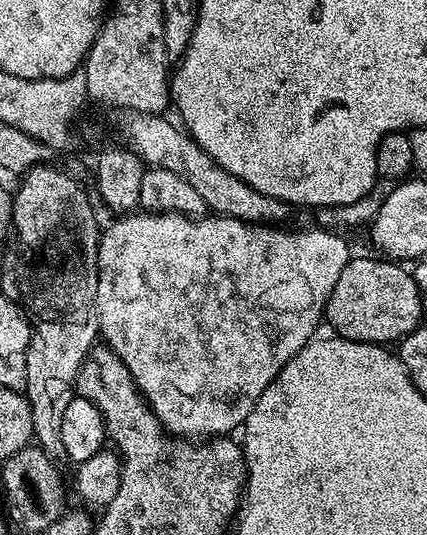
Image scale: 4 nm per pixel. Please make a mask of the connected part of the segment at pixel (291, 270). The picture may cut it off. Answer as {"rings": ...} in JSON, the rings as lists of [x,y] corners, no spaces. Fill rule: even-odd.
{"rings":[[[167,211],[167,212],[164,212],[164,213],[140,213],[140,214],[141,214],[141,215],[137,215],[137,214],[138,214],[138,213],[125,213],[125,214],[122,214],[122,215],[121,215],[121,216],[120,216],[120,217],[117,217],[117,218],[115,218],[115,219],[117,219],[117,220],[115,220],[115,221],[114,221],[114,223],[113,223],[113,224],[111,224],[111,225],[110,225],[110,227],[109,227],[109,228],[107,228],[107,229],[106,229],[106,231],[105,231],[105,228],[104,228],[104,230],[102,230],[102,231],[101,231],[101,232],[100,232],[100,235],[99,235],[99,238],[98,238],[98,240],[97,240],[97,297],[96,297],[96,300],[95,300],[95,302],[96,302],[96,305],[97,305],[97,321],[98,321],[98,324],[99,324],[99,335],[100,335],[100,338],[101,338],[101,339],[102,339],[102,340],[104,340],[104,342],[105,342],[105,343],[106,343],[106,344],[107,344],[107,345],[108,345],[108,347],[109,347],[109,348],[111,348],[111,350],[113,350],[113,352],[114,352],[114,353],[115,353],[115,354],[117,354],[117,355],[118,355],[118,356],[119,356],[119,357],[120,357],[120,358],[121,358],[121,360],[122,360],[122,361],[123,361],[123,365],[127,365],[127,369],[128,369],[128,370],[129,370],[129,372],[130,372],[130,373],[131,373],[131,377],[132,377],[132,378],[133,378],[133,380],[134,380],[134,381],[135,381],[135,385],[136,385],[136,386],[137,386],[137,387],[138,387],[138,389],[139,389],[139,390],[140,390],[140,391],[141,391],[141,395],[142,395],[142,396],[143,396],[143,398],[145,398],[145,400],[146,400],[146,401],[148,401],[148,402],[149,402],[149,408],[150,408],[150,409],[151,409],[151,410],[152,410],[152,411],[153,411],[153,412],[154,412],[154,413],[155,413],[155,417],[156,417],[156,418],[157,418],[157,420],[159,420],[159,421],[160,421],[160,423],[161,423],[161,426],[162,426],[162,427],[164,427],[164,428],[165,428],[165,430],[166,430],[166,431],[168,431],[168,432],[169,432],[169,434],[170,434],[170,435],[176,435],[176,436],[178,436],[178,437],[180,437],[180,438],[182,438],[182,439],[188,439],[188,440],[190,440],[190,441],[201,441],[201,440],[204,440],[204,439],[205,439],[205,438],[206,438],[206,437],[225,437],[225,436],[228,436],[228,435],[229,435],[229,434],[230,434],[230,433],[233,433],[233,430],[235,430],[235,429],[236,429],[236,427],[237,427],[237,430],[238,430],[238,428],[240,428],[240,427],[241,427],[241,426],[242,426],[242,424],[244,424],[244,421],[245,421],[245,418],[246,418],[246,417],[247,417],[247,416],[248,416],[248,415],[249,415],[249,414],[250,414],[250,413],[251,413],[251,409],[255,409],[255,405],[256,405],[256,404],[257,404],[257,402],[258,402],[258,401],[259,401],[259,397],[260,397],[260,396],[261,396],[261,394],[262,394],[262,393],[263,393],[263,389],[267,389],[267,385],[271,385],[271,381],[275,381],[275,377],[276,377],[276,376],[277,376],[277,374],[279,374],[279,372],[280,372],[280,371],[282,371],[282,369],[283,369],[283,368],[284,368],[284,367],[285,367],[285,366],[286,366],[286,365],[287,365],[287,361],[291,361],[291,360],[292,360],[292,359],[294,359],[294,357],[296,357],[296,356],[297,356],[297,354],[299,354],[299,353],[300,353],[300,351],[301,351],[301,350],[302,350],[302,349],[304,349],[304,347],[306,347],[306,345],[308,345],[308,343],[310,343],[310,342],[311,342],[311,340],[312,340],[312,339],[313,339],[313,338],[314,338],[314,335],[315,335],[315,332],[313,332],[313,330],[315,330],[315,329],[316,329],[316,327],[317,327],[317,322],[319,322],[319,321],[320,321],[320,322],[322,322],[322,319],[323,319],[323,316],[324,316],[324,314],[325,314],[325,306],[326,306],[326,305],[327,305],[327,301],[328,301],[328,300],[329,300],[329,298],[330,298],[330,297],[331,297],[331,289],[335,289],[335,281],[339,281],[339,273],[343,273],[343,269],[344,269],[344,268],[345,268],[345,267],[346,267],[346,265],[347,265],[347,264],[349,264],[349,261],[350,261],[350,258],[351,258],[351,252],[349,252],[349,243],[348,243],[348,241],[347,241],[347,240],[345,240],[345,239],[344,239],[344,237],[346,237],[346,236],[345,236],[345,235],[344,235],[344,234],[341,234],[341,233],[338,233],[338,232],[337,232],[337,231],[336,231],[336,230],[328,230],[328,229],[314,229],[314,230],[315,230],[315,231],[293,231],[293,232],[289,232],[289,231],[281,231],[281,230],[285,230],[285,229],[278,229],[278,228],[277,228],[277,227],[276,227],[276,226],[273,226],[273,225],[254,225],[254,224],[251,224],[251,223],[244,223],[244,222],[243,222],[243,221],[242,221],[242,220],[241,220],[241,219],[232,219],[232,218],[231,218],[231,217],[227,217],[227,216],[226,216],[226,215],[218,215],[218,214],[216,214],[216,213],[209,213],[209,214],[206,214],[206,215],[205,215],[205,216],[204,216],[204,217],[194,217],[194,216],[191,216],[191,215],[177,215],[177,214],[175,214],[175,212],[174,212],[174,211]]]}

